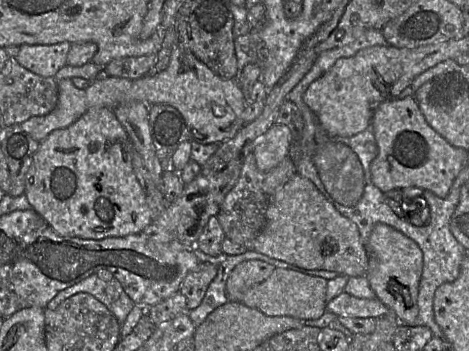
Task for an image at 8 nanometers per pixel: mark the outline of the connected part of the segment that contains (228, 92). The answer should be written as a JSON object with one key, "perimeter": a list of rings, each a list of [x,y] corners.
{"perimeter":[[[178,43],[172,51],[168,67],[154,76],[144,76],[137,80],[119,77],[98,78],[91,82],[85,89],[78,89],[72,82],[72,79],[65,78],[58,81],[58,102],[55,109],[47,115],[31,117],[20,125],[22,129],[36,141],[41,142],[52,131],[66,128],[76,122],[91,108],[105,107],[113,110],[119,105],[133,102],[142,102],[148,105],[148,107],[154,104],[168,104],[175,107],[184,118],[191,141],[200,144],[225,142],[234,137],[245,125],[243,121],[243,111],[247,105],[247,99],[238,85],[237,80],[224,79],[216,75],[180,43]]]}

